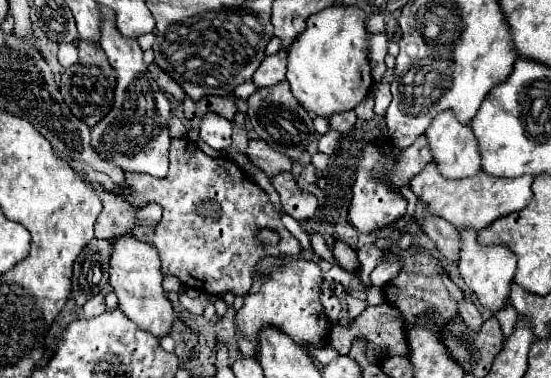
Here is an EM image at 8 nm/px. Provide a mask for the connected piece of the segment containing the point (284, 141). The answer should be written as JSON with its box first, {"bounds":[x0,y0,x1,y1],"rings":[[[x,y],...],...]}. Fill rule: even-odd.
{"bounds":[248,81,316,159],"rings":[[[284,81],[272,85],[272,87],[260,87],[248,99],[248,119],[260,139],[264,139],[276,151],[288,155],[290,159],[298,159],[316,137],[314,115],[308,109],[304,109],[298,103],[298,99],[294,99],[294,95],[290,91],[290,83],[284,83]]]}

